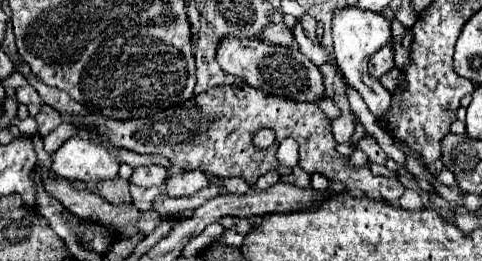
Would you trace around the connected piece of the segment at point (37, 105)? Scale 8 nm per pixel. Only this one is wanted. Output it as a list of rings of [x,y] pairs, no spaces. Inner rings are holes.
[[[31,85],[19,87],[19,89],[17,89],[17,99],[19,99],[23,105],[27,105],[27,109],[29,109],[31,117],[37,117],[37,113],[39,113],[39,109],[41,109],[43,101],[41,101],[39,93],[37,93]]]

